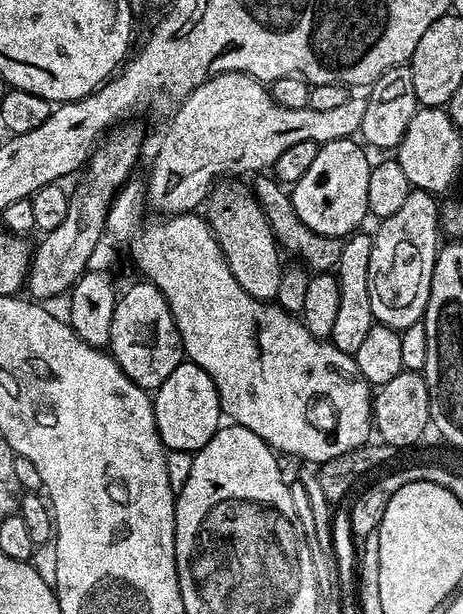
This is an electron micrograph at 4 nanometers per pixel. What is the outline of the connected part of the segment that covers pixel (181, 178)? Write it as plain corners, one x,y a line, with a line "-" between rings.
221,73
209,77
184,98
169,118
170,126
158,145
158,154
155,155
154,166
150,169
150,183
148,181
144,187
149,208
162,215
197,210
207,200
215,182
225,178
222,177
225,173
258,175
273,167
276,159
280,159
280,155
284,155
284,151
288,151
288,147
295,143
325,143
345,137
353,138
362,128
365,110
366,97
362,95
347,95
344,103
339,103
332,111
316,111
309,107
280,107
280,103
272,99
269,88
246,73

